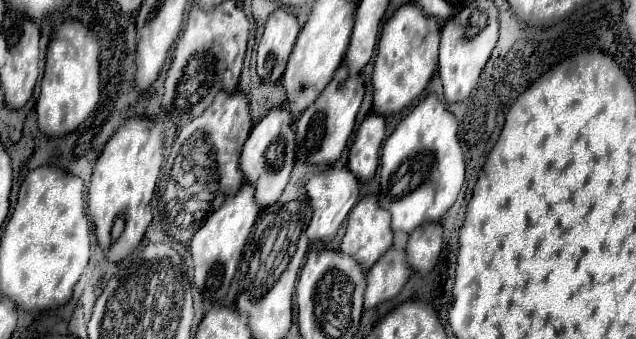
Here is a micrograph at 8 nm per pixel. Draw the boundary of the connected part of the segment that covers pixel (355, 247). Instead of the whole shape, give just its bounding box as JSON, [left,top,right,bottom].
[340,194,392,270]

